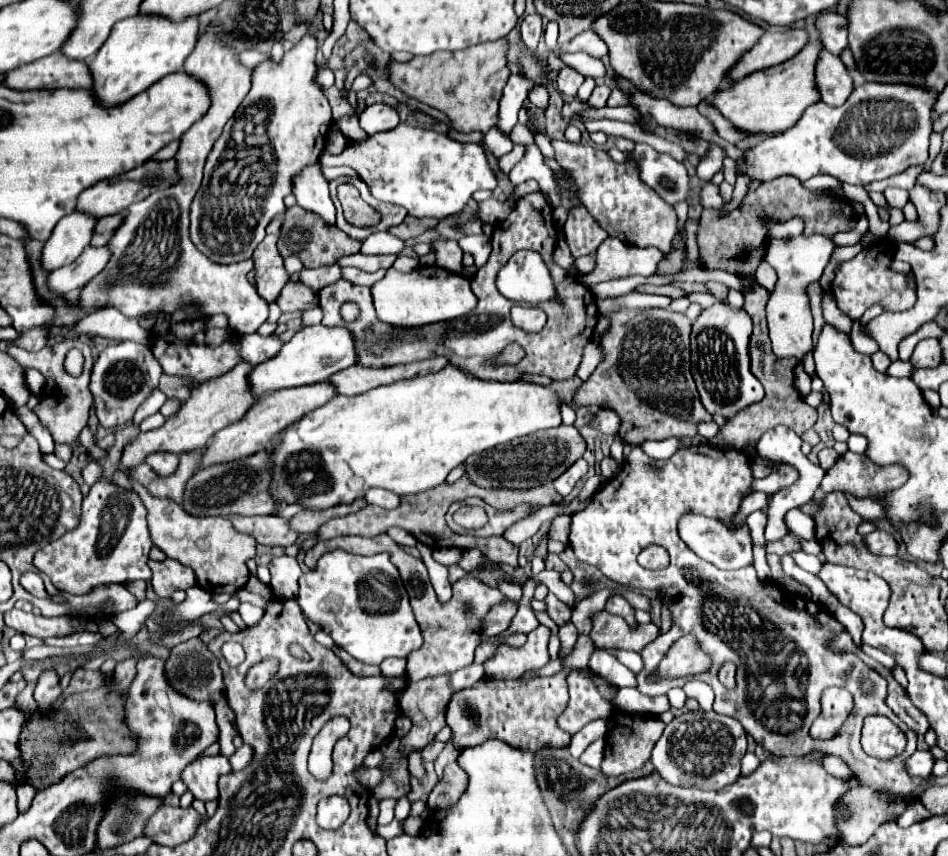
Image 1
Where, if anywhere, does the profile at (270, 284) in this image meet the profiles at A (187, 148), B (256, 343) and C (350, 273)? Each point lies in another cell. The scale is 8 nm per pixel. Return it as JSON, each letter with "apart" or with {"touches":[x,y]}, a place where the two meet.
{"A":{"touches":[260,296]},"B":"apart","C":"apart"}

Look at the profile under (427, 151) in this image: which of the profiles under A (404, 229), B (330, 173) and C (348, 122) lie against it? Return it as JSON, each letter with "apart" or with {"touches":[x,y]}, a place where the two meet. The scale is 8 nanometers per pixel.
{"A":{"touches":[423,217]},"B":{"touches":[341,165]},"C":{"touches":[360,140]}}

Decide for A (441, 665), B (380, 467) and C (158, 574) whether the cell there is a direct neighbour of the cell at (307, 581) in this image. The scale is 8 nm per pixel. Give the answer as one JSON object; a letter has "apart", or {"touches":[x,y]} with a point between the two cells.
{"A":{"touches":[400,579]},"B":"apart","C":"apart"}

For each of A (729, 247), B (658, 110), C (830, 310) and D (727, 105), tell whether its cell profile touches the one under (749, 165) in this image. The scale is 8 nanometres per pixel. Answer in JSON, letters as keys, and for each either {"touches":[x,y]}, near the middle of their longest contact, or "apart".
{"A":{"touches":[783,175]},"B":{"touches":[743,159]},"C":"apart","D":{"touches":[797,120]}}

